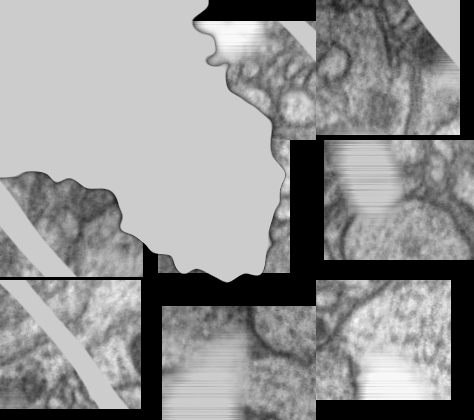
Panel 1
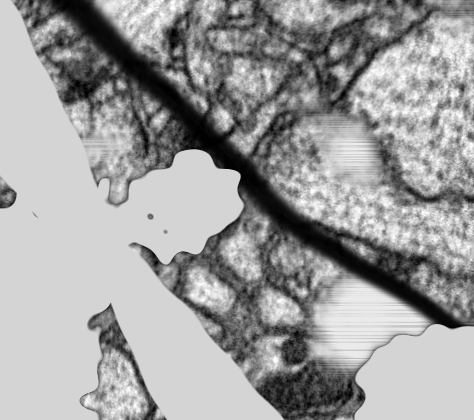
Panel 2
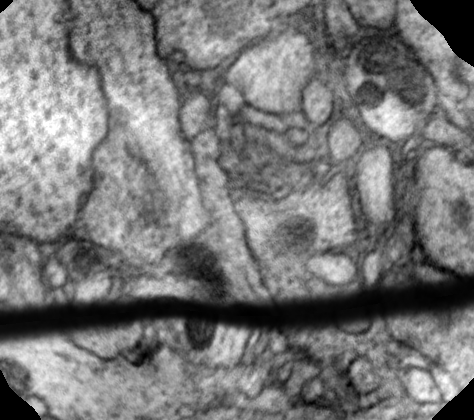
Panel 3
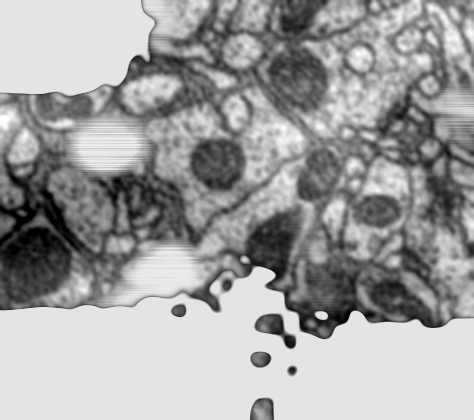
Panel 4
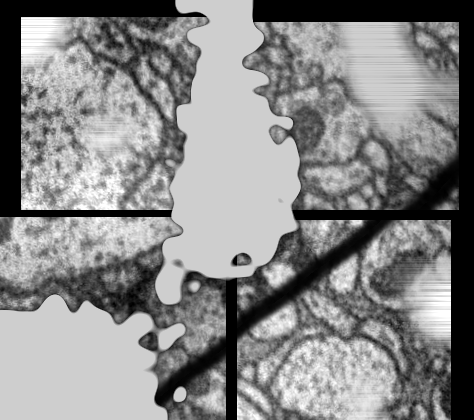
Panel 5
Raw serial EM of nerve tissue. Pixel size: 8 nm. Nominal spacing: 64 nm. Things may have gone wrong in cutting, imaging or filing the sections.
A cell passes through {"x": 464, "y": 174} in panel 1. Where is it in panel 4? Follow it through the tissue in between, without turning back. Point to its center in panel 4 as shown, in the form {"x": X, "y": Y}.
{"x": 144, "y": 92}

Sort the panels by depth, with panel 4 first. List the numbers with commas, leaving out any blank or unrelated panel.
4, 3, 1, 2, 5

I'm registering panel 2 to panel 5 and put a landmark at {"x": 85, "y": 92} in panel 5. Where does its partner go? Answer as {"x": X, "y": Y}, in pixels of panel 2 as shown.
{"x": 429, "y": 61}

